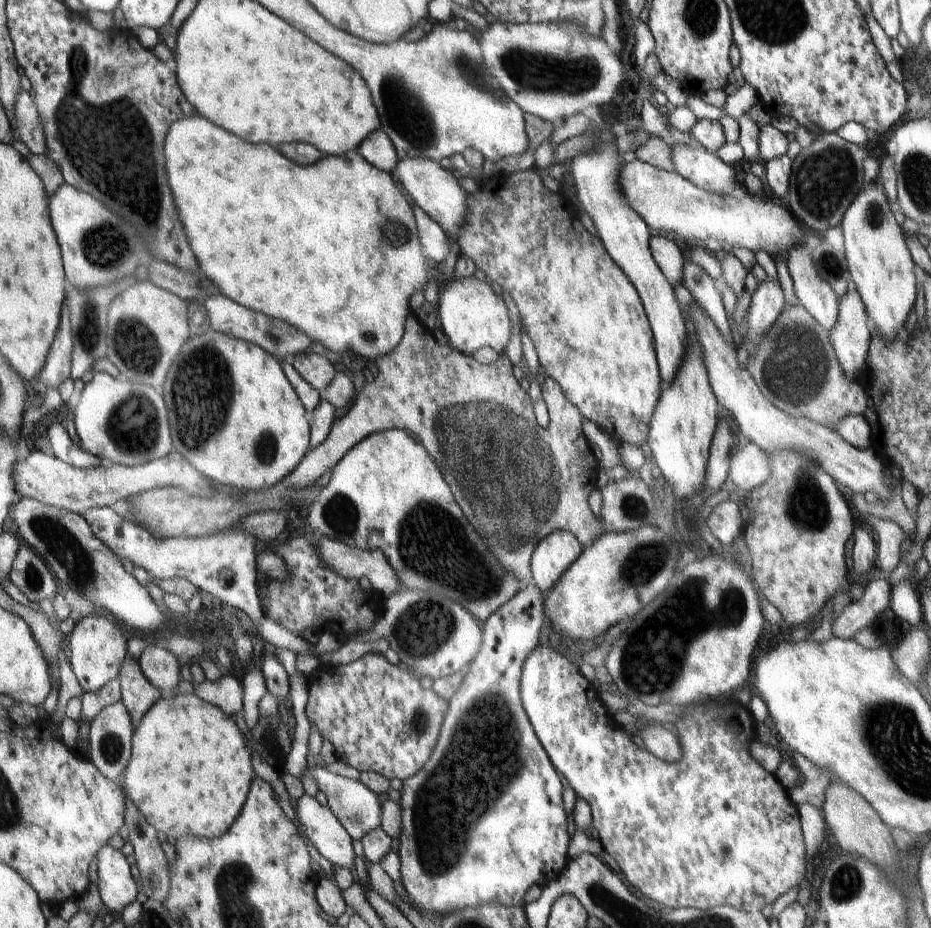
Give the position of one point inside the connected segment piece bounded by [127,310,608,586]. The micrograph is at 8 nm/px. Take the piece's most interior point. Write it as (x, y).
(449, 400)

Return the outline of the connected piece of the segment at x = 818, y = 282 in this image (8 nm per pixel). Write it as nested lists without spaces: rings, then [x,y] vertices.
[[[802,244],[793,247],[784,256],[785,262],[799,304],[824,330],[830,332],[837,324],[839,297],[818,277],[806,248],[807,246]]]

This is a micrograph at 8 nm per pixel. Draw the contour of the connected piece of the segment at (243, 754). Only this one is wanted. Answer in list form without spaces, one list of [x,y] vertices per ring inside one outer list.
[[[179,693],[174,698],[160,698],[153,706],[146,712],[143,720],[135,727],[133,738],[131,741],[131,760],[127,768],[123,771],[123,792],[131,801],[131,804],[136,806],[136,809],[144,816],[147,822],[157,831],[163,832],[168,840],[178,841],[183,836],[194,836],[200,839],[212,839],[223,836],[230,826],[236,821],[244,807],[247,795],[253,778],[256,776],[253,771],[251,760],[254,759],[252,752],[248,747],[244,746],[244,738],[242,732],[237,727],[230,716],[224,714],[220,708],[204,702],[194,694]]]

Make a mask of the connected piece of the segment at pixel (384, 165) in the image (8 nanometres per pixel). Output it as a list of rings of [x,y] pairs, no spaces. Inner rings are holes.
[[[378,128],[356,148],[356,151],[366,160],[380,171],[395,176],[393,172],[399,157],[395,152],[393,143],[390,138]]]

